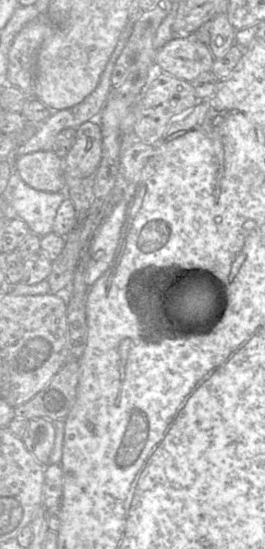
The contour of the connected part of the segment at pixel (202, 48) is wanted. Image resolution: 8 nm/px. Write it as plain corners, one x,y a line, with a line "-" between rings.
195,34
173,37
155,56
155,63
163,72
189,82
201,73
211,71
213,61
209,46
199,41

